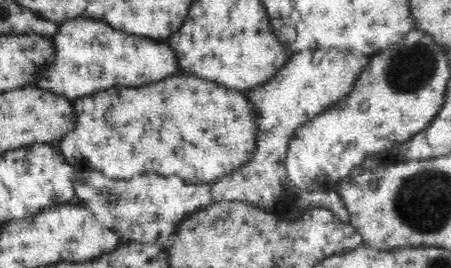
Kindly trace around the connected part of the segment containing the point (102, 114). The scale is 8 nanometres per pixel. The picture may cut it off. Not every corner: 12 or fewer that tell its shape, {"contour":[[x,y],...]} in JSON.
{"contour":[[191,74],[73,100],[79,172],[203,185],[257,147],[254,103]]}

